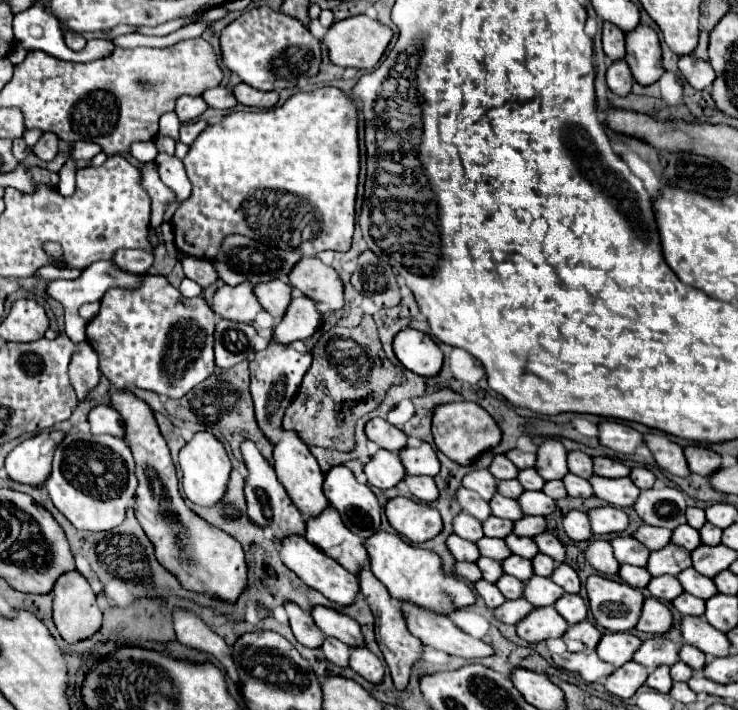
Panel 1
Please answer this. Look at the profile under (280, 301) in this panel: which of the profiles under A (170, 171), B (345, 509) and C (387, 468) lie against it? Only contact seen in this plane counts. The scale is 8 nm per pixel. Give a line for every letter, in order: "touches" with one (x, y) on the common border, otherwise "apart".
A: apart
B: apart
C: apart

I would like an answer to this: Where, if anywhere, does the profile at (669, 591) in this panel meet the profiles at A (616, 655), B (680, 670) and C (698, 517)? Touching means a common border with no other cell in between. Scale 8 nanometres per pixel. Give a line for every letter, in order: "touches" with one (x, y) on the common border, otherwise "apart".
A: apart
B: apart
C: apart

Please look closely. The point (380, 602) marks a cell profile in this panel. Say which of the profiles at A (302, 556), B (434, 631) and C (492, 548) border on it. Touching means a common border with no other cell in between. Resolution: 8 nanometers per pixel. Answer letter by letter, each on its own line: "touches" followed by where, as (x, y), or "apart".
A: touches (359, 584)
B: touches (406, 622)
C: apart

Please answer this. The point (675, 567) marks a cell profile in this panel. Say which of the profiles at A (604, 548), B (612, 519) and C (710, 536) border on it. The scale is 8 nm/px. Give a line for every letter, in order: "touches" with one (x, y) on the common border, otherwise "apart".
A: apart
B: apart
C: apart

